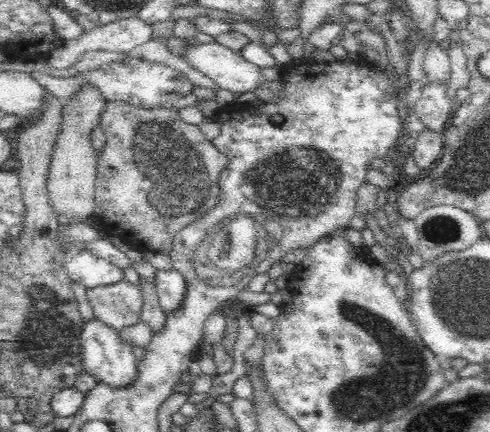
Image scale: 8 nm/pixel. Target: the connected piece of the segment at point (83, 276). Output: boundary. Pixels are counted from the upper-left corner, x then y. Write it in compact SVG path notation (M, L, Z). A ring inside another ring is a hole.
M86 248L80 254L65 260L63 270L70 280L84 285L87 289L110 286L125 279L124 270L96 257Z

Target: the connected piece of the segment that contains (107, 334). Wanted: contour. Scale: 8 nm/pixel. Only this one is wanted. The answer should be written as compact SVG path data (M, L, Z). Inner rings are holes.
M96 317L92 320L84 321L84 328L80 334L81 348L80 360L83 364L83 370L88 374L95 376L112 388L126 388L136 380L137 358L128 344L121 340L119 332L109 328Z

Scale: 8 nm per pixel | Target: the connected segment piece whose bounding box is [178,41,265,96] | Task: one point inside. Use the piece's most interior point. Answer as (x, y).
(228, 69)

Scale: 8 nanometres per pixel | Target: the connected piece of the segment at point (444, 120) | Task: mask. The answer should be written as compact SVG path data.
M429 83L421 89L421 97L413 104L425 128L442 133L449 124L454 106L448 99L446 85Z

